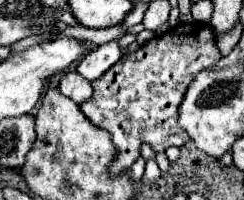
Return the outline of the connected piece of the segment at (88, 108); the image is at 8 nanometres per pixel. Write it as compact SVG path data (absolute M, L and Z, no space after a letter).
M188 23L188 25L178 25L174 29L168 29L164 35L156 35L152 41L142 45L138 51L132 51L124 55L110 73L104 73L100 79L92 81L94 95L90 101L80 103L80 111L86 115L86 119L100 127L106 129L112 135L112 143L116 147L116 157L110 163L110 177L118 177L122 171L126 171L138 157L140 157L140 147L142 143L148 143L156 153L166 151L168 147L176 145L182 147L188 143L188 135L184 129L178 125L178 107L186 95L186 89L194 75L202 69L210 69L216 65L216 61L222 57L216 43L214 43L214 31L206 23Z

